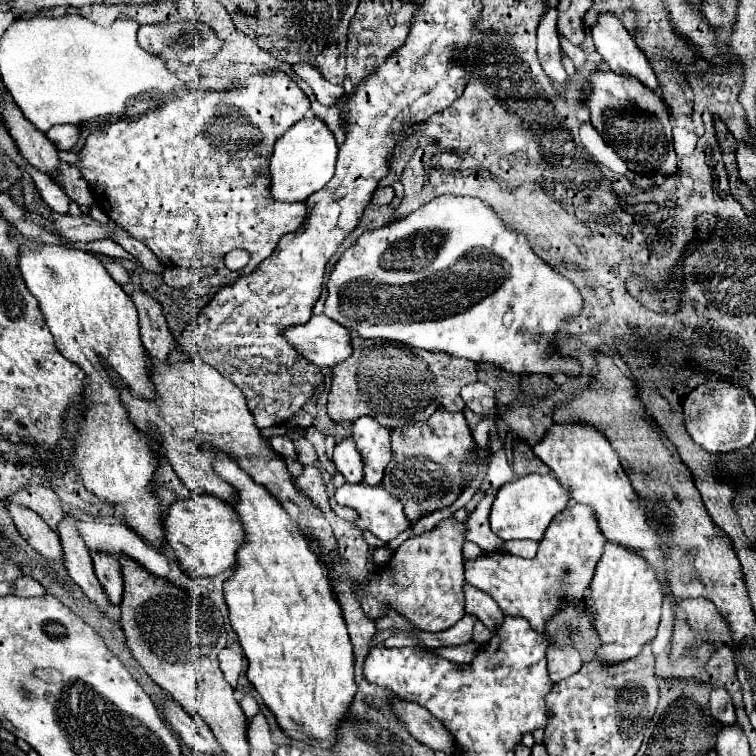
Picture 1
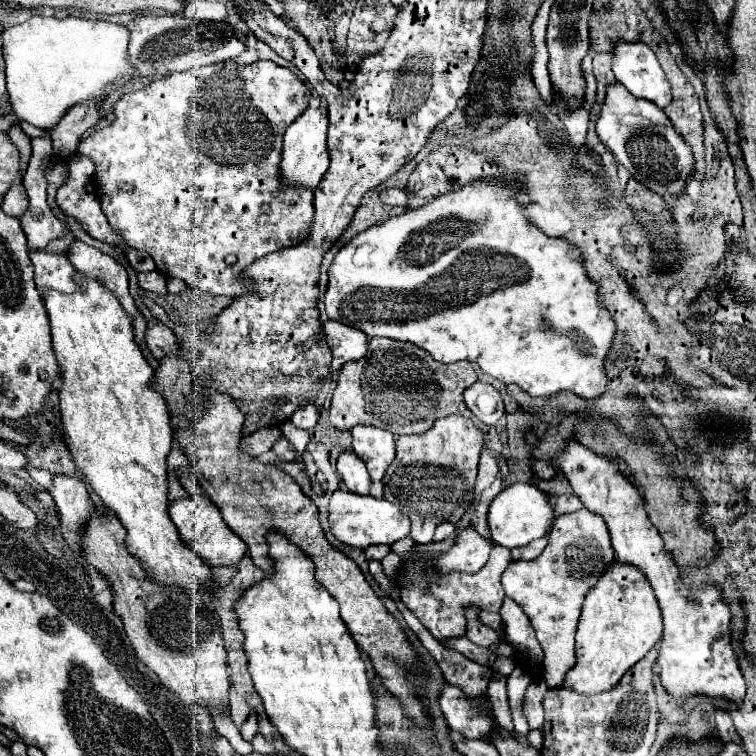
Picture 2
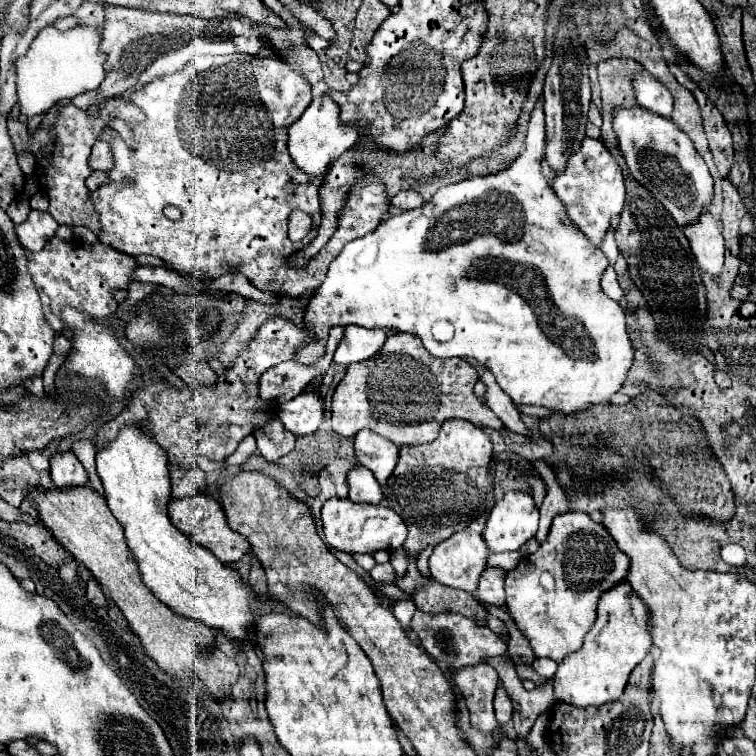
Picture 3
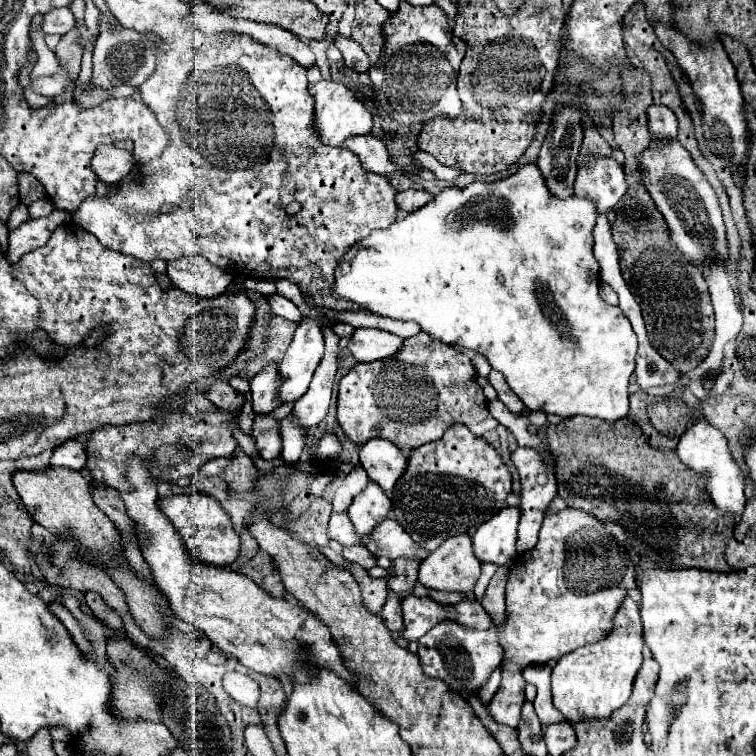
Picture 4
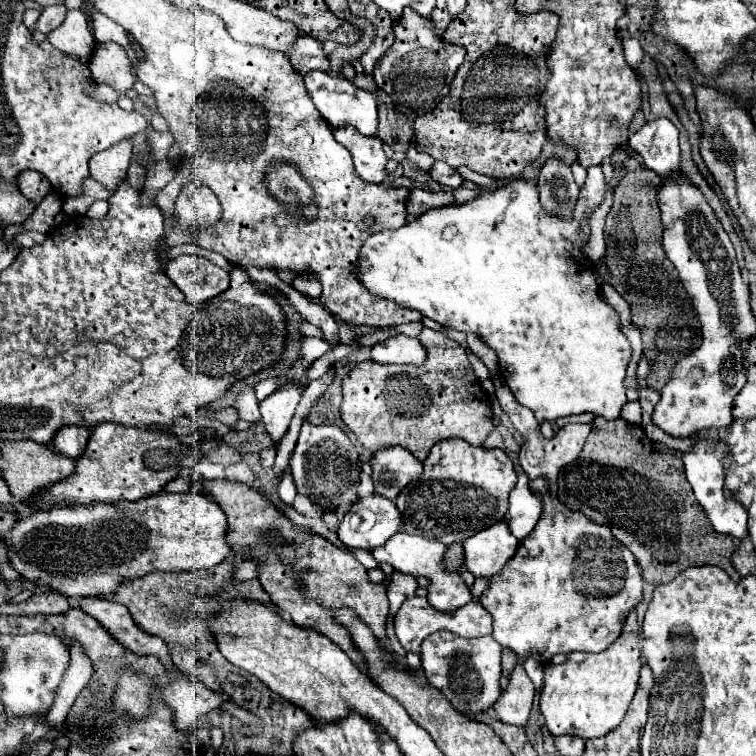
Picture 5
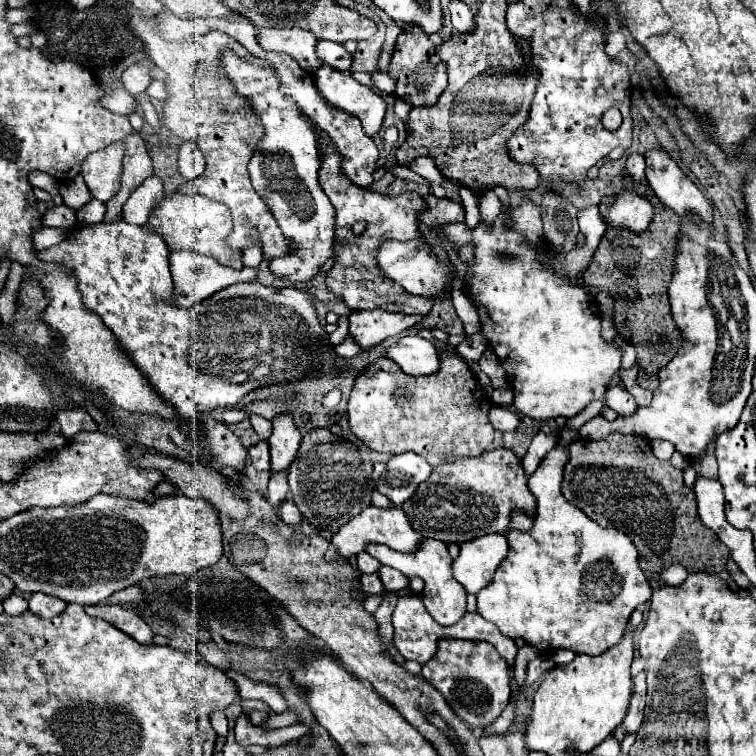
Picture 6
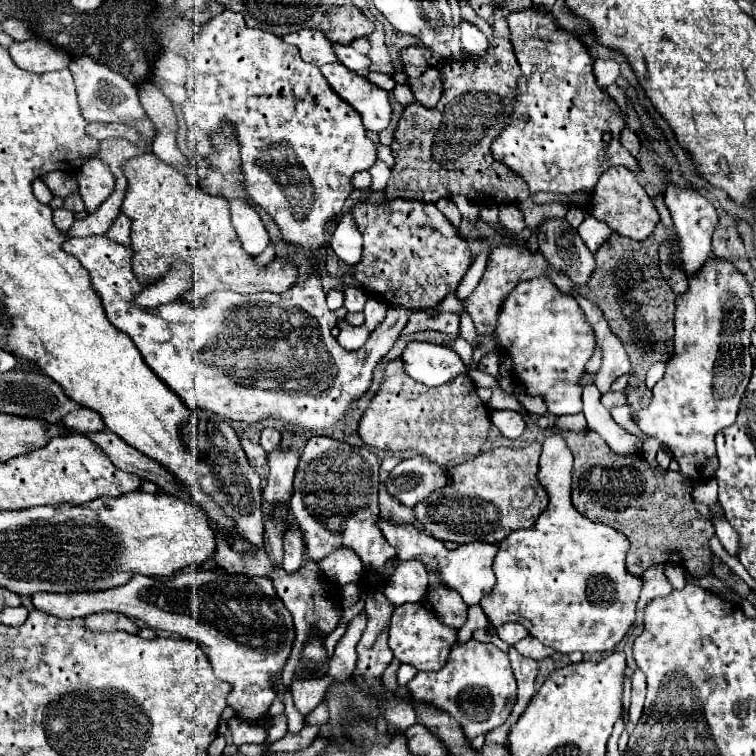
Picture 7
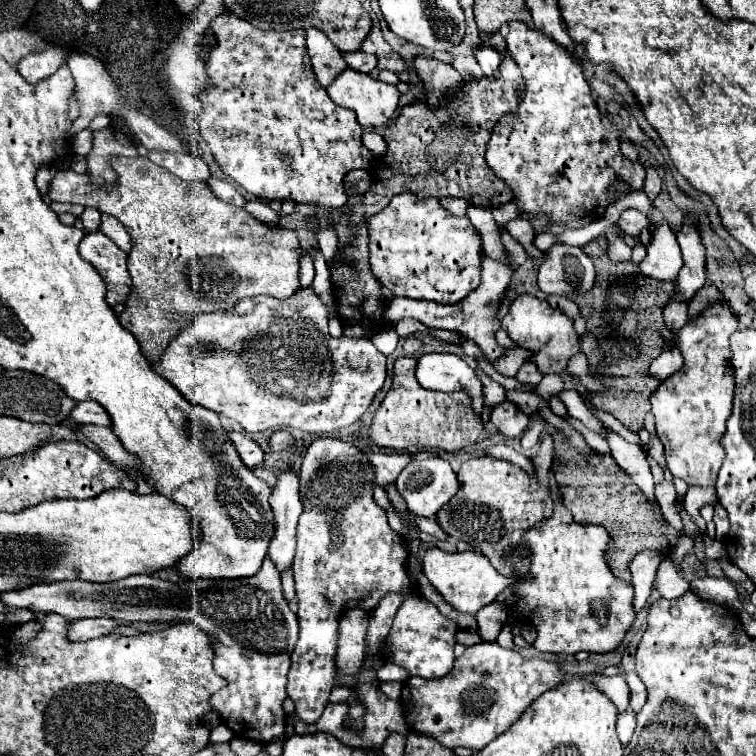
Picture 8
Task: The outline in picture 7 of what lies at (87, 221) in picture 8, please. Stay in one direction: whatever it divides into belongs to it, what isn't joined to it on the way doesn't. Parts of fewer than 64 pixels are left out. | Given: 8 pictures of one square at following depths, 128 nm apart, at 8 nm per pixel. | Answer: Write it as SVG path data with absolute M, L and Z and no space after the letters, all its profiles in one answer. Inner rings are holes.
M90 158L78 172L78 192L86 204L88 212L98 210L98 206L112 194L114 176L100 158Z

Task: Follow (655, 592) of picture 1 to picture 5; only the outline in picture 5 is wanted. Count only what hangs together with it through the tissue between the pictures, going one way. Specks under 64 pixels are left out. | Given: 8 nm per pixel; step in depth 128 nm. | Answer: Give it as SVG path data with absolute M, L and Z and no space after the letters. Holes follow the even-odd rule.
M636 612L628 614L620 636L598 654L568 654L566 662L544 668L544 688L540 696L540 712L552 736L572 734L584 740L598 738L616 728L632 702L638 686L640 660L640 626Z

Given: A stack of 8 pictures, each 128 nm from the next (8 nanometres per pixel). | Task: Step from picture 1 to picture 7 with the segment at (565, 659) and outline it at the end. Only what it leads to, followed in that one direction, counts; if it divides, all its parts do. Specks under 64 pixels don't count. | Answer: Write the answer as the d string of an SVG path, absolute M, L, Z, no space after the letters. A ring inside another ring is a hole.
M548 436L544 440L538 464L538 480L540 486L548 492L548 506L532 528L516 530L498 544L498 554L494 558L496 588L492 588L492 592L480 600L480 606L492 626L498 628L502 624L518 622L528 630L530 636L558 652L610 652L634 624L636 602L644 586L642 576L632 576L626 572L626 554L630 548L628 538L606 524L590 522L572 508L572 452L562 436ZM666 564L664 566L664 574L666 574L666 578L668 578L668 582L674 586L674 588L684 588L684 584L686 584L686 572L684 572L684 568L680 568L678 564Z

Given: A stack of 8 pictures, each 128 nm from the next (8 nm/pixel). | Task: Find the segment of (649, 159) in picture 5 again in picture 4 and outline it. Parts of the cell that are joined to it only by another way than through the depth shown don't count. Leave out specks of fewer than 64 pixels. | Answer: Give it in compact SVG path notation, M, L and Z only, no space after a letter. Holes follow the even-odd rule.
M650 106L646 114L648 114L648 130L652 140L676 138L678 120L668 106Z

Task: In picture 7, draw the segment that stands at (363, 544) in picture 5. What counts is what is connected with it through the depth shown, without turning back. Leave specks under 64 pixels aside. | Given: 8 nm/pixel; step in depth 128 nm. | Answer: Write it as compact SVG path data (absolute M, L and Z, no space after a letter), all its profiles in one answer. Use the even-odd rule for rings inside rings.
M380 518L376 524L378 524L380 532L384 534L384 538L388 540L388 544L396 548L396 558L398 560L416 558L426 566L426 570L438 570L440 576L442 576L442 582L446 586L458 590L468 606L478 604L480 598L488 590L492 590L492 586L496 584L496 576L494 576L494 570L492 570L492 562L494 562L496 550L498 550L496 544L468 542L468 544L458 546L456 550L446 550L440 540L424 534L414 524L394 524L394 522L386 520L386 518ZM338 548L336 552L332 552L332 556L320 560L318 566L328 576L328 580L338 582L340 586L348 582L358 582L362 578L364 568L352 548Z

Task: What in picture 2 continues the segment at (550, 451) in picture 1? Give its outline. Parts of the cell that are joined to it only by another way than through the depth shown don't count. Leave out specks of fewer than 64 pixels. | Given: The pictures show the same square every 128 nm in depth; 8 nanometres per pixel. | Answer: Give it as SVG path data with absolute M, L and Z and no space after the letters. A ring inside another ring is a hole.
M568 440L552 462L566 476L580 502L588 510L600 514L608 524L616 560L638 566L654 588L664 618L664 636L658 654L664 688L670 690L678 702L690 694L742 700L746 686L730 646L730 608L714 586L694 592L682 584L680 572L664 550L660 532L646 516L638 488L618 470L612 458L600 456L576 440Z

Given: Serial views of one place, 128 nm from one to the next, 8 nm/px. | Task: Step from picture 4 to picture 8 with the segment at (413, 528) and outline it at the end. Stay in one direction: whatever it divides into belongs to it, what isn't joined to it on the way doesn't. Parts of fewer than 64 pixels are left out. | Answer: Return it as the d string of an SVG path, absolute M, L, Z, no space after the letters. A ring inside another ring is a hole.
M538 452L532 458L532 464L536 476L526 474L514 462L500 460L494 456L464 460L458 470L460 488L456 496L444 508L440 508L440 512L436 512L436 522L448 536L464 540L466 544L478 548L482 554L490 558L492 566L504 576L528 570L528 562L512 562L512 564L504 562L502 560L504 550L518 546L526 530L530 530L542 518L552 516L554 502L548 484L548 474L552 470L552 454L548 452L548 456L544 456L544 452Z

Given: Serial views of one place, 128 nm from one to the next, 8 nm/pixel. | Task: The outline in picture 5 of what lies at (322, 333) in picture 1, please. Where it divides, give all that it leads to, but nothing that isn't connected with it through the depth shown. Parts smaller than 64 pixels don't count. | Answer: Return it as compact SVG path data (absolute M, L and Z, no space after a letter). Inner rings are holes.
M394 336L378 342L370 350L370 360L380 364L414 364L420 366L426 362L426 352L418 338Z

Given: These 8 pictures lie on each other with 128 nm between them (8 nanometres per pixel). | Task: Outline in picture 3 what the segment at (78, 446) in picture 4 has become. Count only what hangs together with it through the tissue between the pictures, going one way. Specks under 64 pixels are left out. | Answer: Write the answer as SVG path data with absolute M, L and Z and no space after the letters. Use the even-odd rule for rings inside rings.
M72 452L54 454L54 458L50 460L50 476L52 476L54 488L58 490L80 488L88 484L88 474Z

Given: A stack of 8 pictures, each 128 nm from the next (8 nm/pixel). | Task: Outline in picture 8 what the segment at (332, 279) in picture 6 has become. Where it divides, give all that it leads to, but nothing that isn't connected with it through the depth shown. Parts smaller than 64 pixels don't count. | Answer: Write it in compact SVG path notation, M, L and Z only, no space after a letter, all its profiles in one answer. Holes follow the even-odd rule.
M408 192L394 196L392 202L382 212L378 212L378 214L374 214L374 216L368 218L368 246L370 246L370 268L372 268L372 274L394 296L406 296L406 298L416 298L416 300L432 300L432 302L438 302L438 304L456 304L462 298L466 298L480 284L480 250L482 250L482 246L480 246L480 240L476 236L476 230L472 228L472 224L468 222L468 218L458 218L458 216L448 214L440 206L440 202L436 198L424 200L424 204L422 204L414 194L408 194Z

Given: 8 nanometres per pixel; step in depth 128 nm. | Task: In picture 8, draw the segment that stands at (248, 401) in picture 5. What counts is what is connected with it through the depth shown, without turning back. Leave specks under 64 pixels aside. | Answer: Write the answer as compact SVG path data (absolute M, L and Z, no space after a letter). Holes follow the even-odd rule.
M278 430L278 432L272 432L270 438L268 438L268 448L272 452L280 452L280 450L286 450L288 446L292 446L292 434L286 432L286 430Z

